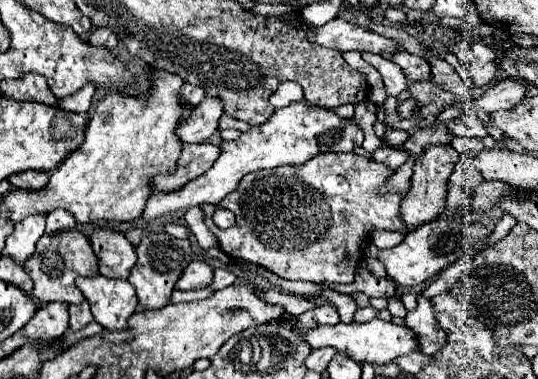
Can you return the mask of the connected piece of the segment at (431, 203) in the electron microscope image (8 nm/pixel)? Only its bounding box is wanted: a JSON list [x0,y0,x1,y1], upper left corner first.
[399,144,457,232]

